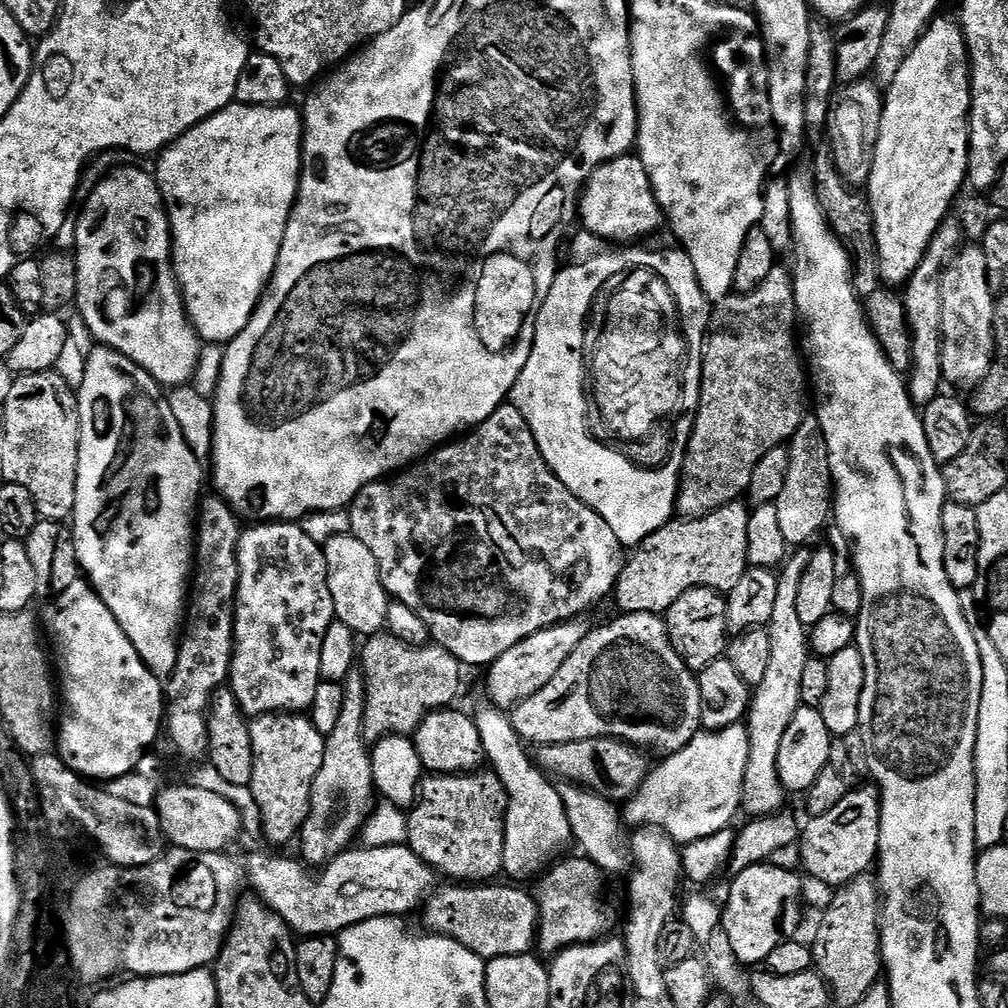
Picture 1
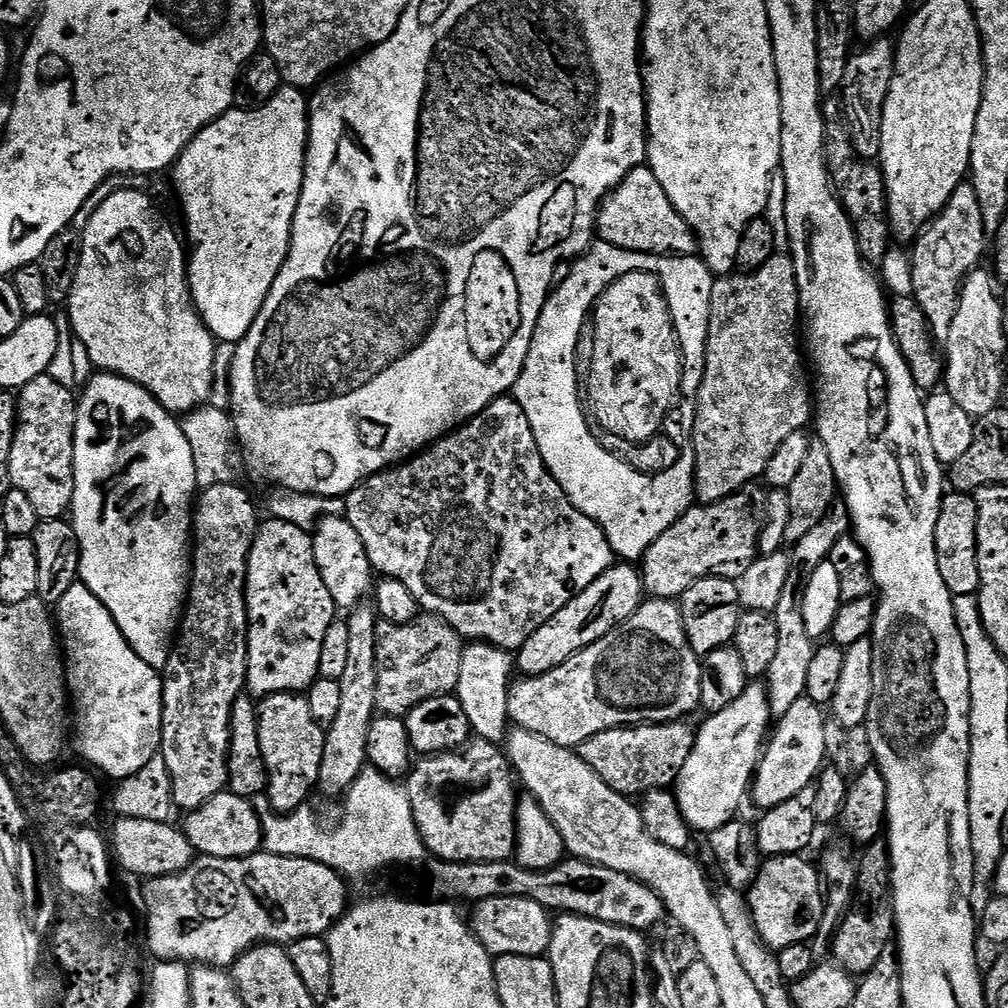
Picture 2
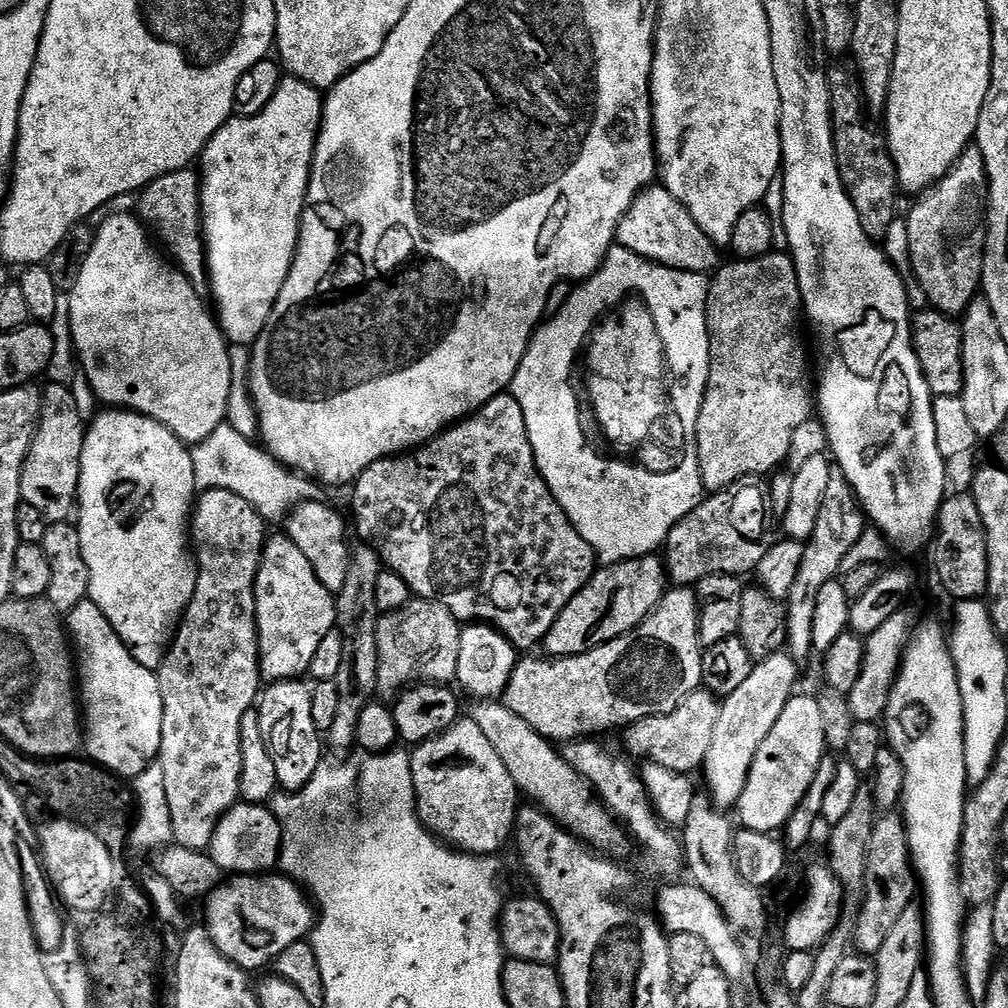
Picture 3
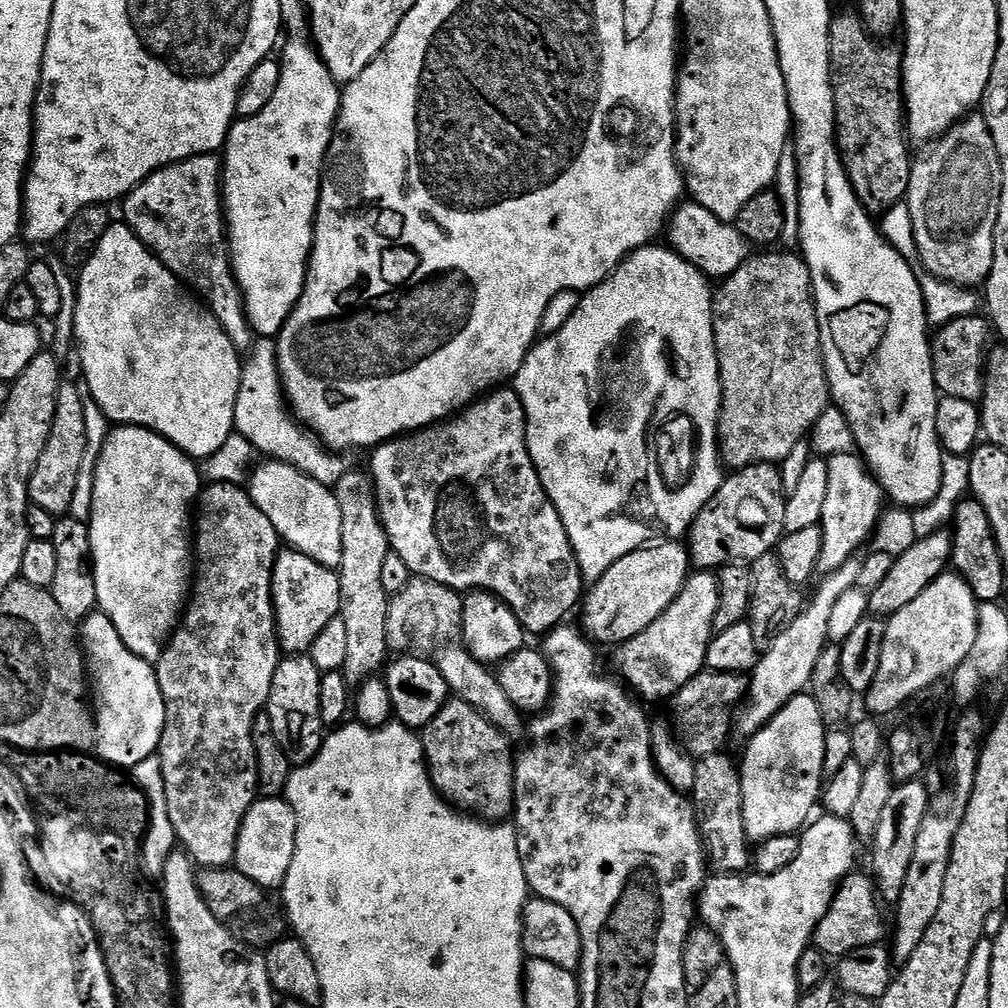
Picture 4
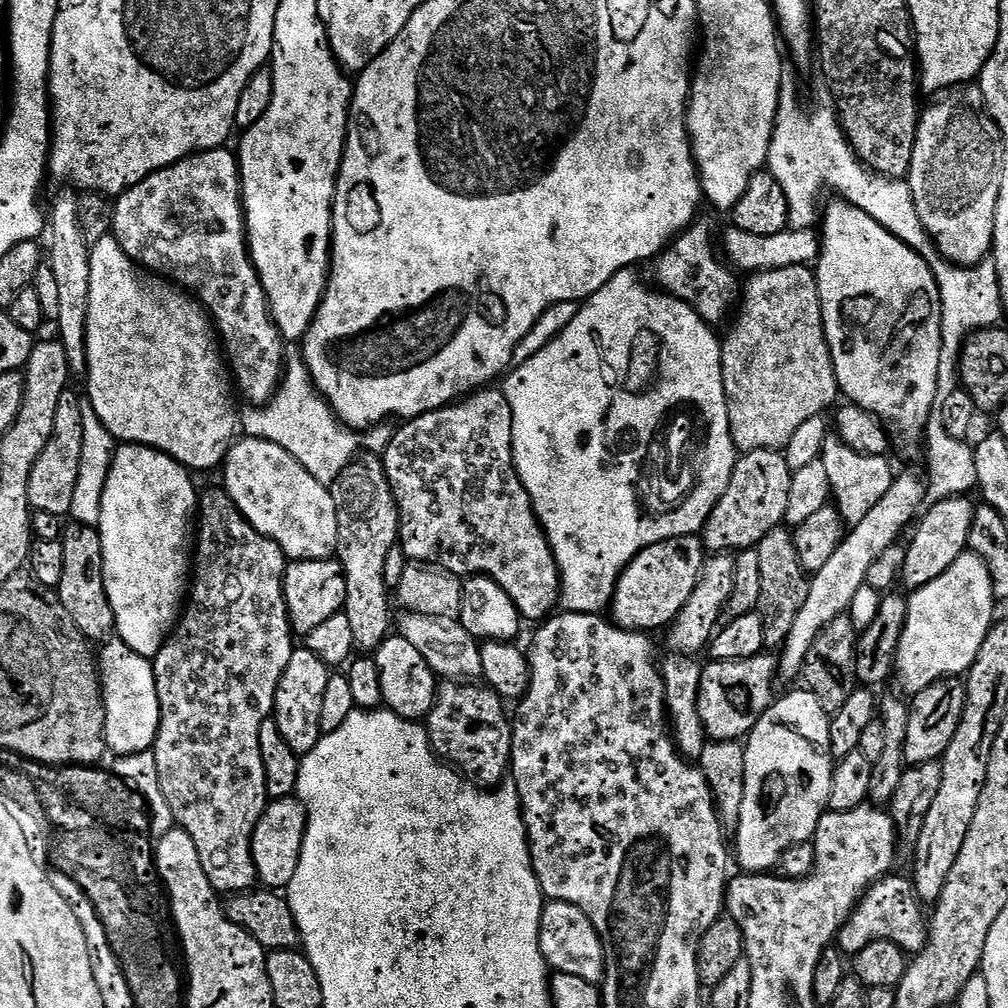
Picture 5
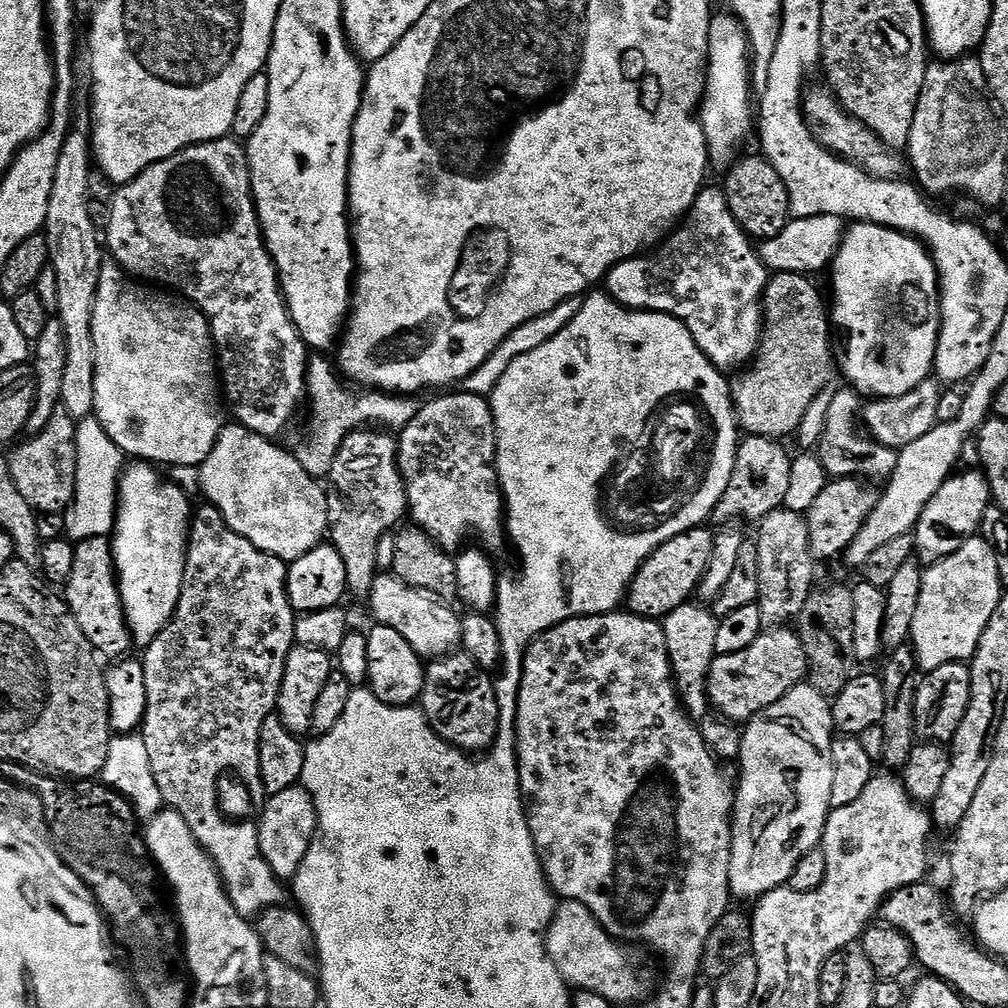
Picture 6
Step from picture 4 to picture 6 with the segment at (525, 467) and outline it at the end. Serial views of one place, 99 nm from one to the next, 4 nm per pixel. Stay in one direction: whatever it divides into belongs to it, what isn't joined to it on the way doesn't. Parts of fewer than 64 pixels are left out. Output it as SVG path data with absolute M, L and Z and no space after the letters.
M463 390L437 396L440 396L437 400L417 407L414 418L398 436L396 461L400 463L408 495L411 523L445 550L459 549L467 536L477 536L485 549L493 550L506 536L506 505L496 473L496 427L491 403L483 396Z

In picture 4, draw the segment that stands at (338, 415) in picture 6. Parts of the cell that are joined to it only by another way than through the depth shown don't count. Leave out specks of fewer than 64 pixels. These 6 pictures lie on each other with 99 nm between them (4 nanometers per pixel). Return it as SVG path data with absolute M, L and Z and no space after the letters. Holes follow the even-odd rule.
M260 338L253 343L240 370L238 402L234 406L235 431L250 442L261 457L276 460L286 466L294 466L306 478L314 478L322 486L335 489L336 483L346 473L353 471L352 456L337 454L320 443L319 436L305 428L292 415L280 385L280 371L276 365L276 341ZM249 355L249 356L248 356Z

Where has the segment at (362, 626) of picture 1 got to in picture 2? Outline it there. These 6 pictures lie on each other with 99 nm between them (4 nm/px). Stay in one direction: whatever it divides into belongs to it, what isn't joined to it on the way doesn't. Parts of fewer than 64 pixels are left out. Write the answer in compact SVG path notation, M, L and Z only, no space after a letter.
M344 516L326 518L314 529L312 545L316 555L316 565L326 582L326 590L330 590L337 609L356 608L367 597L364 595L367 592L369 595L374 588L374 579L372 580L374 569L364 549L362 538L358 538L358 530L354 530L354 526L350 526L350 522Z

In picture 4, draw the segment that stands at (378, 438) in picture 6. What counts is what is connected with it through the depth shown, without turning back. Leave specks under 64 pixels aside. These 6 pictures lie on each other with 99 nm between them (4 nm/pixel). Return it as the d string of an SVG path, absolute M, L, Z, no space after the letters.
M367 471L346 473L335 486L338 506L342 510L342 562L340 578L339 619L346 622L346 658L340 667L341 676L350 690L359 689L385 667L390 656L386 642L386 618L389 594L382 586L382 566L390 553L388 535L380 521L376 505L376 484Z

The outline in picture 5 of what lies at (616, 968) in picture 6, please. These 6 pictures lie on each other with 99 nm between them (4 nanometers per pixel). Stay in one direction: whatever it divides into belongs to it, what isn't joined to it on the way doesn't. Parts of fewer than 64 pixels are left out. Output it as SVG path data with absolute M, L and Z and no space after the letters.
M548 900L540 915L540 949L552 972L575 974L588 984L599 985L604 979L604 947L590 918L570 902Z

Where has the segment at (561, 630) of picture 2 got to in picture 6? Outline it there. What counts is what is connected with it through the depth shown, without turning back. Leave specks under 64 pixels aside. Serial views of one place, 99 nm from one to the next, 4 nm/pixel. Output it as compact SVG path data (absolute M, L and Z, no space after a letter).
M701 526L698 528L691 528L688 532L683 532L680 536L675 536L670 538L670 542L666 542L662 546L658 546L658 550L654 554L650 554L650 558L646 558L646 562L638 570L638 574L632 579L632 585L628 587L626 593L626 608L627 611L634 613L635 616L644 616L647 620L660 620L663 617L666 617L671 614L674 610L678 610L678 606L689 603L693 599L694 593L700 587L700 580L706 574L706 566L710 562L710 554L714 550L714 536L710 531L707 532L707 527Z

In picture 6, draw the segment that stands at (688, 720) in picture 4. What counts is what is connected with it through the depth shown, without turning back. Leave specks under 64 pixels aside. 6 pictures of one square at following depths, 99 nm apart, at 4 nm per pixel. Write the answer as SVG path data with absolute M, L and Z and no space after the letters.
M788 626L765 630L760 633L757 640L750 642L750 646L746 646L746 650L738 650L738 654L716 657L709 670L708 702L723 719L733 722L747 722L753 720L762 710L774 706L792 688L805 683L808 675L806 650L799 635Z

